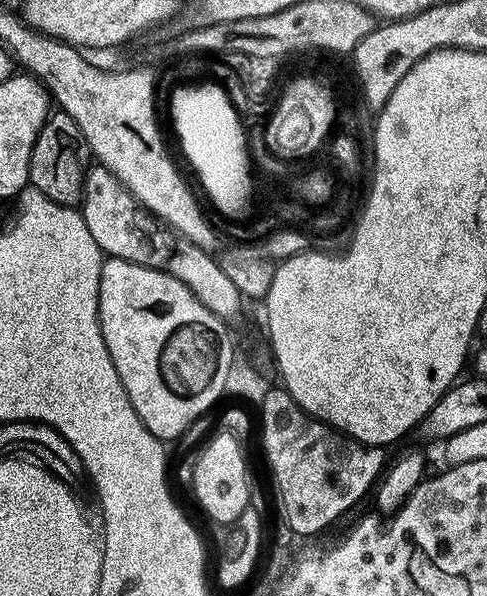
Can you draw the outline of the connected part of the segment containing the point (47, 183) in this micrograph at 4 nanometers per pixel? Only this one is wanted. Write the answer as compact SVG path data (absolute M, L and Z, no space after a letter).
M51 112L32 147L29 184L48 199L74 207L82 200L82 183L91 165L92 154L80 127L67 113Z

